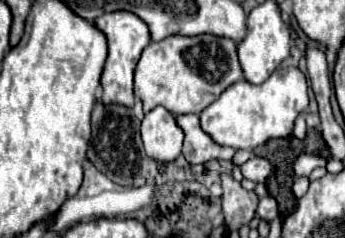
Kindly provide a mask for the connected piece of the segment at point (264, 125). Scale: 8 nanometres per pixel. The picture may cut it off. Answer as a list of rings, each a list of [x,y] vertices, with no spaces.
[[[278,68],[262,84],[250,84],[248,80],[238,80],[222,92],[222,96],[212,102],[200,114],[202,130],[220,146],[252,150],[262,146],[270,138],[286,138],[292,134],[294,120],[300,112],[308,108],[308,86],[306,76],[294,68]]]

